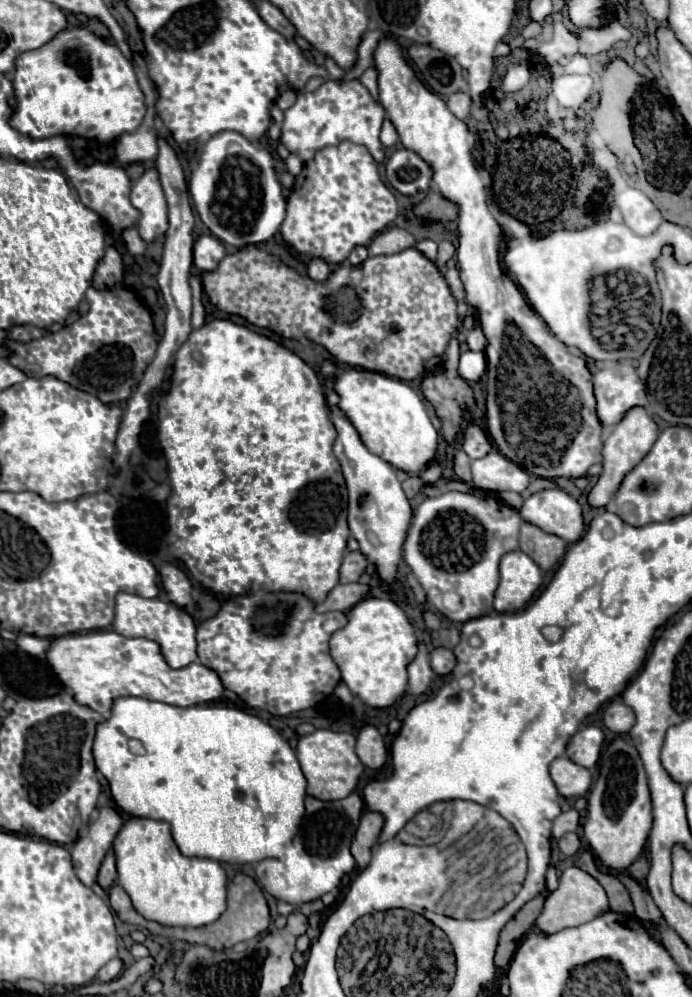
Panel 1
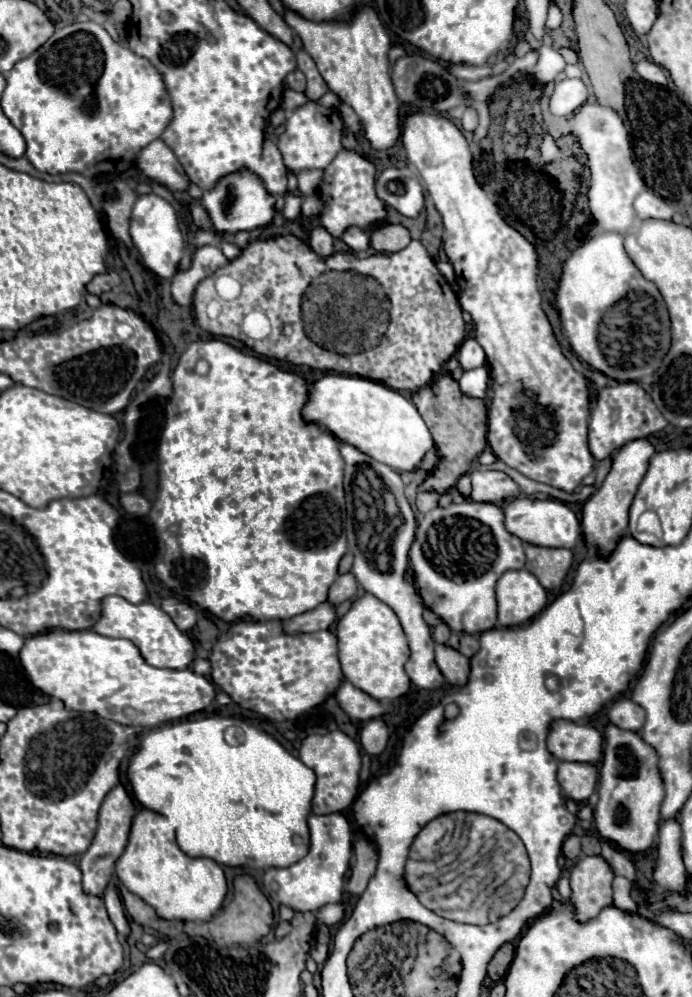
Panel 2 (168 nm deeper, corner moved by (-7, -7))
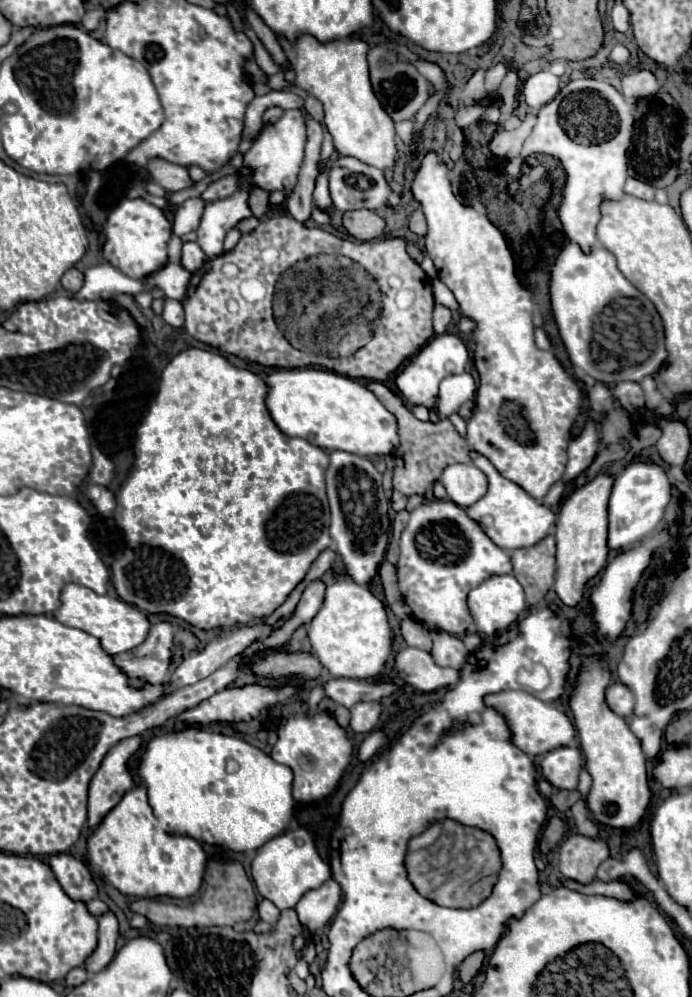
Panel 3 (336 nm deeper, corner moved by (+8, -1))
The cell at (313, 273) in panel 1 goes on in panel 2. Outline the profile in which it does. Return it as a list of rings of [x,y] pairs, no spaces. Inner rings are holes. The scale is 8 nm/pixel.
[[[320,224],[312,226],[310,230],[310,246],[316,254],[320,256],[330,256],[334,252],[334,246],[332,246],[332,234],[328,234],[328,230]]]

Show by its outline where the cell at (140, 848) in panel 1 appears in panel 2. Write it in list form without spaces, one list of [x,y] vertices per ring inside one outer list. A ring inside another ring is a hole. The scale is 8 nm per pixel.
[[[142,808],[132,820],[128,844],[116,860],[116,876],[132,894],[152,904],[158,916],[166,920],[210,920],[220,910],[228,892],[220,864],[210,858],[186,856],[176,844],[172,824],[148,808]]]

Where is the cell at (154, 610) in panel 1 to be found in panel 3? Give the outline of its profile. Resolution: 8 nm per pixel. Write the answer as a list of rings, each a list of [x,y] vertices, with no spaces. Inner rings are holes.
[[[67,584],[61,592],[61,606],[59,610],[53,612],[53,616],[71,628],[79,628],[95,638],[101,640],[101,646],[105,652],[109,654],[121,654],[121,652],[129,652],[133,648],[137,648],[141,642],[145,642],[151,622],[147,618],[145,612],[137,610],[137,606],[129,606],[127,602],[119,600],[119,598],[111,598],[111,596],[101,596],[85,586],[77,586],[77,584]]]

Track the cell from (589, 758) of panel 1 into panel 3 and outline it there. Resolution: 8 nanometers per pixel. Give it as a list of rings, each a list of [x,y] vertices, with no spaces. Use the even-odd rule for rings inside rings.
[[[509,690],[503,694],[493,694],[493,696],[485,698],[485,704],[495,706],[509,720],[509,726],[513,732],[513,744],[529,756],[539,756],[539,754],[545,754],[549,750],[569,746],[575,740],[577,730],[575,730],[573,722],[567,718],[567,714],[553,708],[547,702],[541,702],[539,698],[535,698],[529,692]]]

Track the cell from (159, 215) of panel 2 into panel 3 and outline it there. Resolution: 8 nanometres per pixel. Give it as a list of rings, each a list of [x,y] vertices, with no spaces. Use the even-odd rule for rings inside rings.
[[[145,198],[121,200],[107,218],[105,236],[107,242],[103,246],[103,256],[129,278],[147,278],[167,264],[167,240],[171,236],[171,222],[165,218],[163,210],[151,202],[145,202]]]

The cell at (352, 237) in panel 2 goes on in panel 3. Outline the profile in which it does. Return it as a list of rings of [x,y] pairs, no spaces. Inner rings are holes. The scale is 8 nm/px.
[[[325,166],[323,174],[317,176],[313,200],[315,200],[315,208],[317,210],[333,210],[333,202],[329,198],[329,188],[327,188],[327,166]]]

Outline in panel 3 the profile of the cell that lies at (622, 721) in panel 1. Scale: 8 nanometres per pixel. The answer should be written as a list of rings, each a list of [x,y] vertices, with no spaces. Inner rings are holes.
[[[615,682],[605,690],[605,702],[615,714],[619,714],[623,718],[629,718],[633,714],[633,706],[635,706],[633,692],[627,686],[623,686],[621,682]]]

